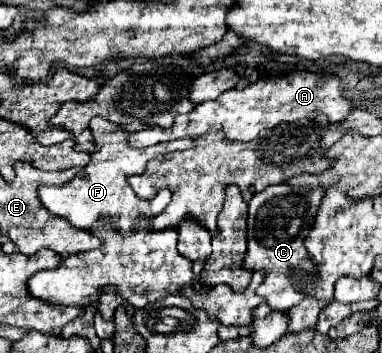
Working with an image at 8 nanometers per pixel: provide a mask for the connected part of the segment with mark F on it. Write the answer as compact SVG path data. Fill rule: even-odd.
M100 116L92 118L90 130L94 134L94 142L100 146L100 150L92 154L90 164L84 166L76 174L76 178L72 182L68 182L66 186L40 186L38 198L52 214L66 218L70 224L74 224L78 228L90 230L98 220L104 220L104 222L112 222L122 234L128 236L136 218L144 216L153 219L162 213L170 203L169 191L159 191L151 201L146 201L138 198L128 184L130 174L136 174L136 172L142 174L148 160L156 158L158 154L166 154L166 143L147 148L134 148L128 142L130 132L126 132L124 128L120 128L114 122L100 118Z

